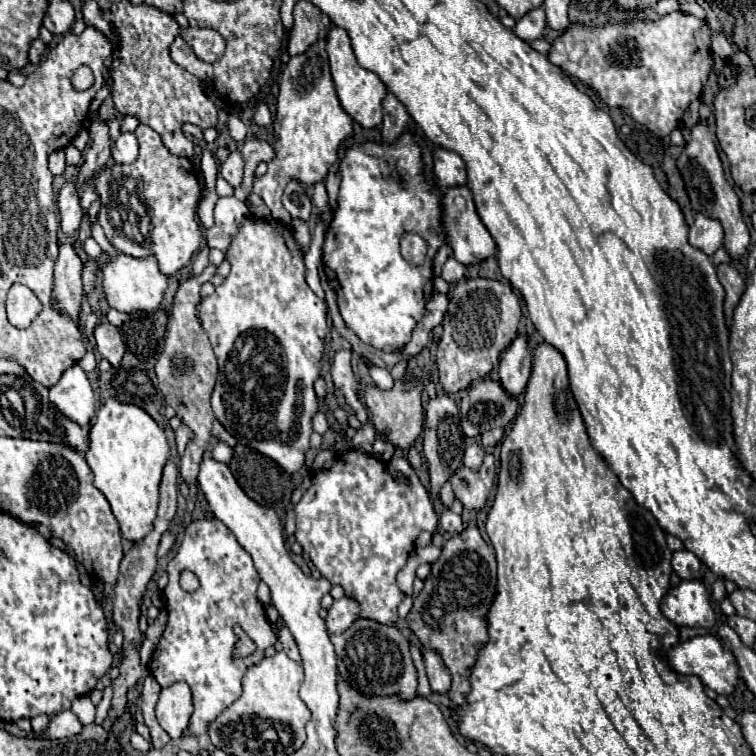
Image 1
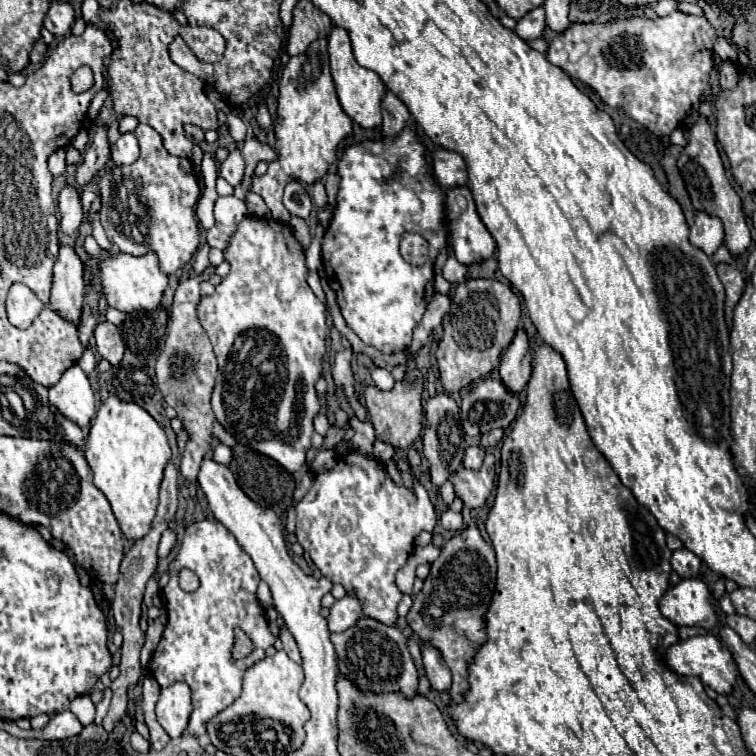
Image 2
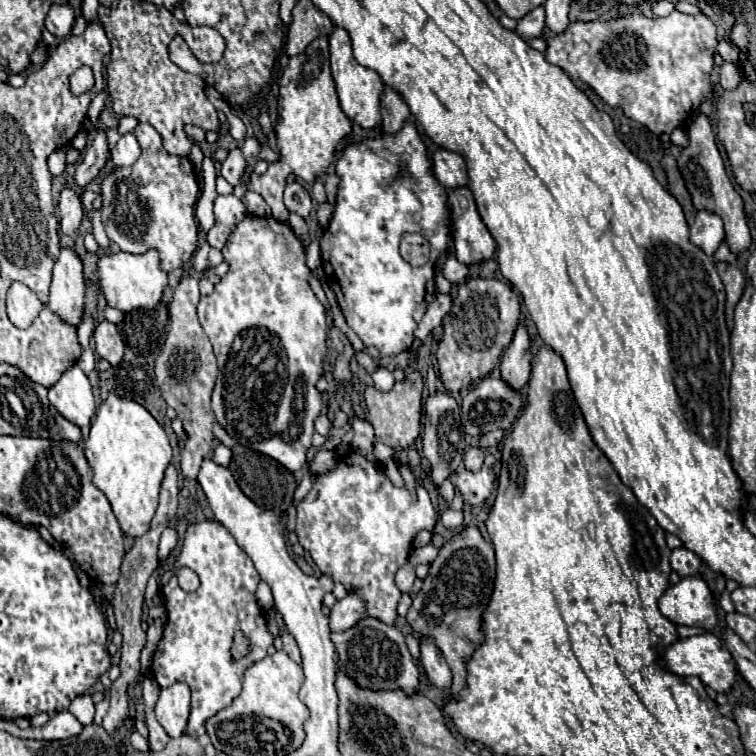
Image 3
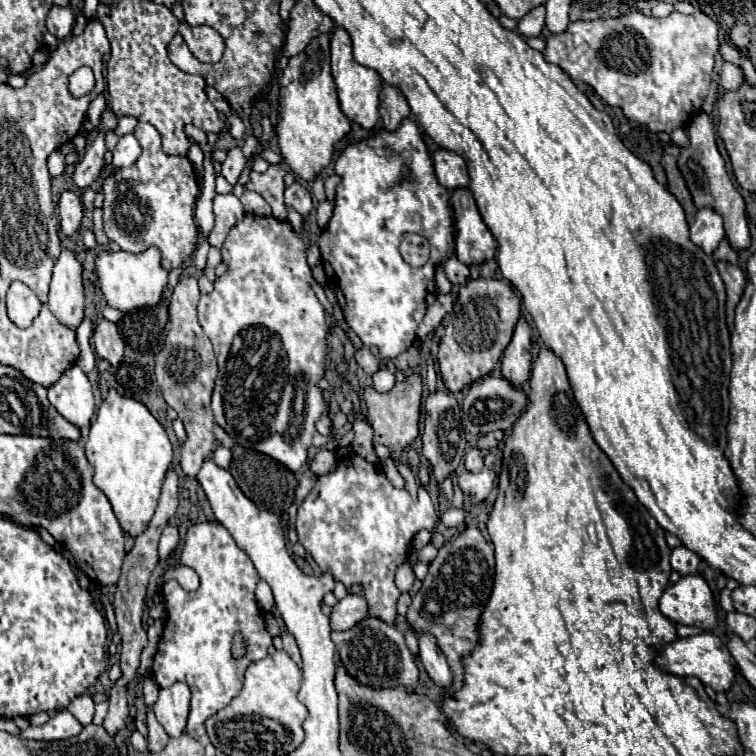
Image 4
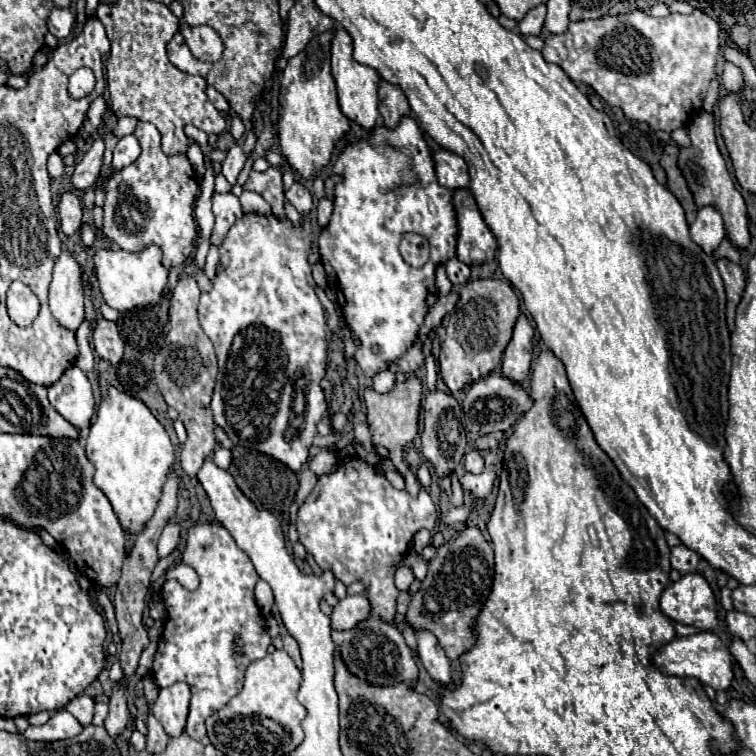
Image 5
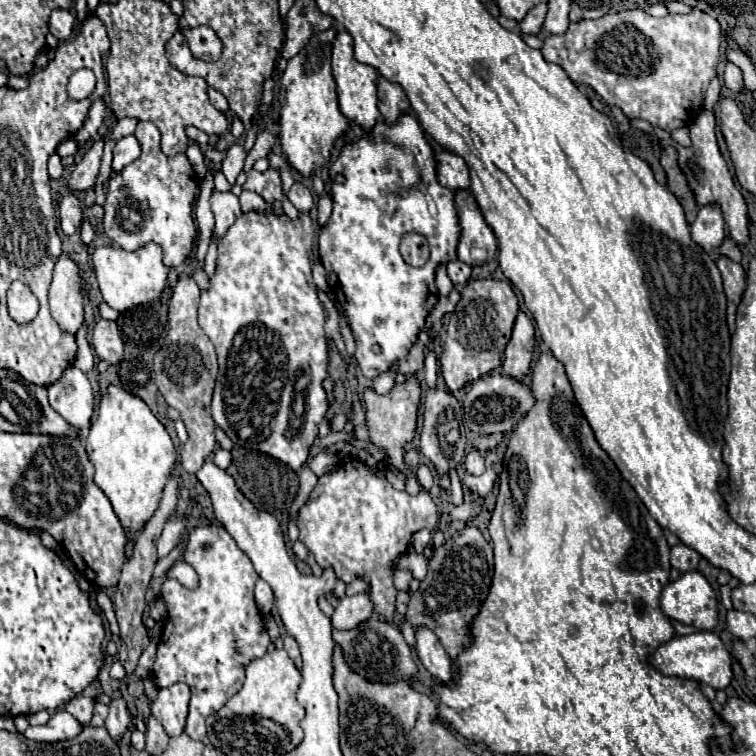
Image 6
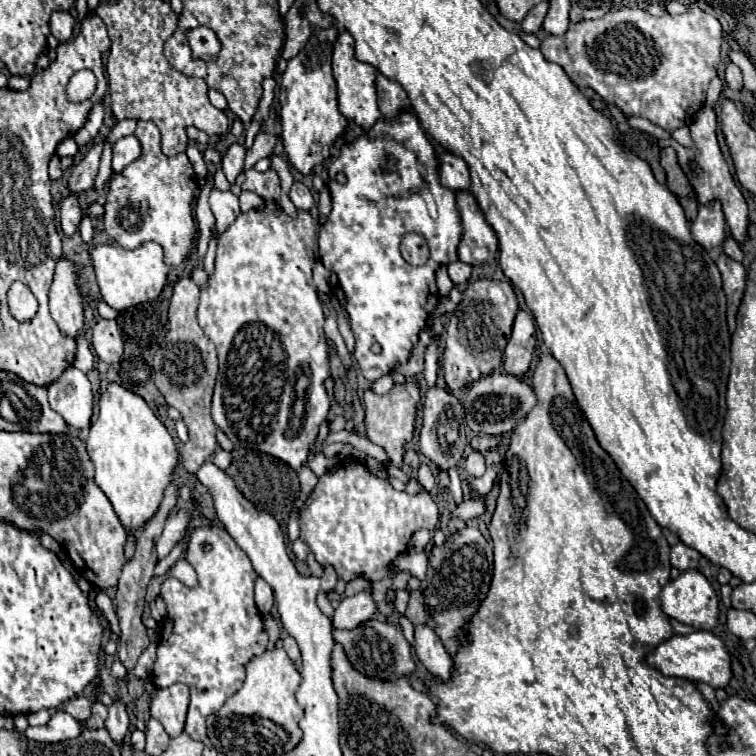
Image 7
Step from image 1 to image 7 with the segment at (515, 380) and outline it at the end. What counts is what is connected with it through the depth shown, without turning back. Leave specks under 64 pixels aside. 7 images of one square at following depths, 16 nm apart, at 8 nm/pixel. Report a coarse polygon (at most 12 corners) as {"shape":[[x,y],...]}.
{"shape":[[518,310],[512,338],[504,350],[504,368],[524,376],[536,348],[530,310]]}

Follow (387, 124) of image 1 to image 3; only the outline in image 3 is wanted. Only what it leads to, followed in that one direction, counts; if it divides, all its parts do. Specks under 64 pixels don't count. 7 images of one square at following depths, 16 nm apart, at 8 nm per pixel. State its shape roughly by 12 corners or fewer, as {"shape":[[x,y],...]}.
{"shape":[[394,88],[380,100],[382,130],[394,134],[410,118],[410,108]]}

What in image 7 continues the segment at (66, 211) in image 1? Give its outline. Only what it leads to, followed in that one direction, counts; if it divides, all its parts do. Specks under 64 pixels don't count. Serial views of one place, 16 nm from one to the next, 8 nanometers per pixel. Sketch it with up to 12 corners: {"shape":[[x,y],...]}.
{"shape":[[70,194],[60,204],[60,226],[66,236],[78,232],[80,202]]}

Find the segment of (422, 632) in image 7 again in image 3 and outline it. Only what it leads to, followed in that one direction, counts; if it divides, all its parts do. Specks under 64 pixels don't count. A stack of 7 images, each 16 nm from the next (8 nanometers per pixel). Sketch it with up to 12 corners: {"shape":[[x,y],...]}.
{"shape":[[420,636],[420,660],[440,690],[452,684],[452,672],[434,638]]}

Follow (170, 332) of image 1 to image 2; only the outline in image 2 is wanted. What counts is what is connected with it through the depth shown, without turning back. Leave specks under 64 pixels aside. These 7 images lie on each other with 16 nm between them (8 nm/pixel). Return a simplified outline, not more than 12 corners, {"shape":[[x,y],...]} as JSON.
{"shape":[[202,276],[180,280],[158,388],[190,440],[180,472],[196,480],[212,444],[218,374],[196,316]]}

